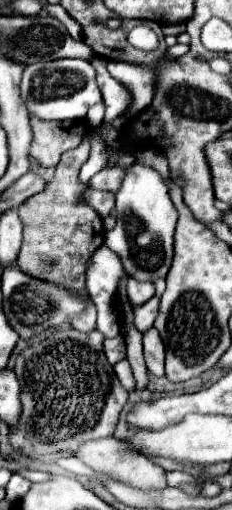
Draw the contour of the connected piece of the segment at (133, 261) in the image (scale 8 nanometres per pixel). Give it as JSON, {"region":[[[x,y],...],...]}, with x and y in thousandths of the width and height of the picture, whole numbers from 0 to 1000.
{"region":[[[582,318],[547,329],[522,373],[496,380],[496,388],[504,388],[504,404],[496,404],[504,439],[478,455],[461,455],[470,486],[522,486],[522,514],[539,522],[539,533],[565,545],[599,545],[608,553],[668,553],[685,545],[711,545],[746,514],[746,459],[754,459],[754,435],[763,435],[763,412],[728,388],[711,357],[668,333]]]}

